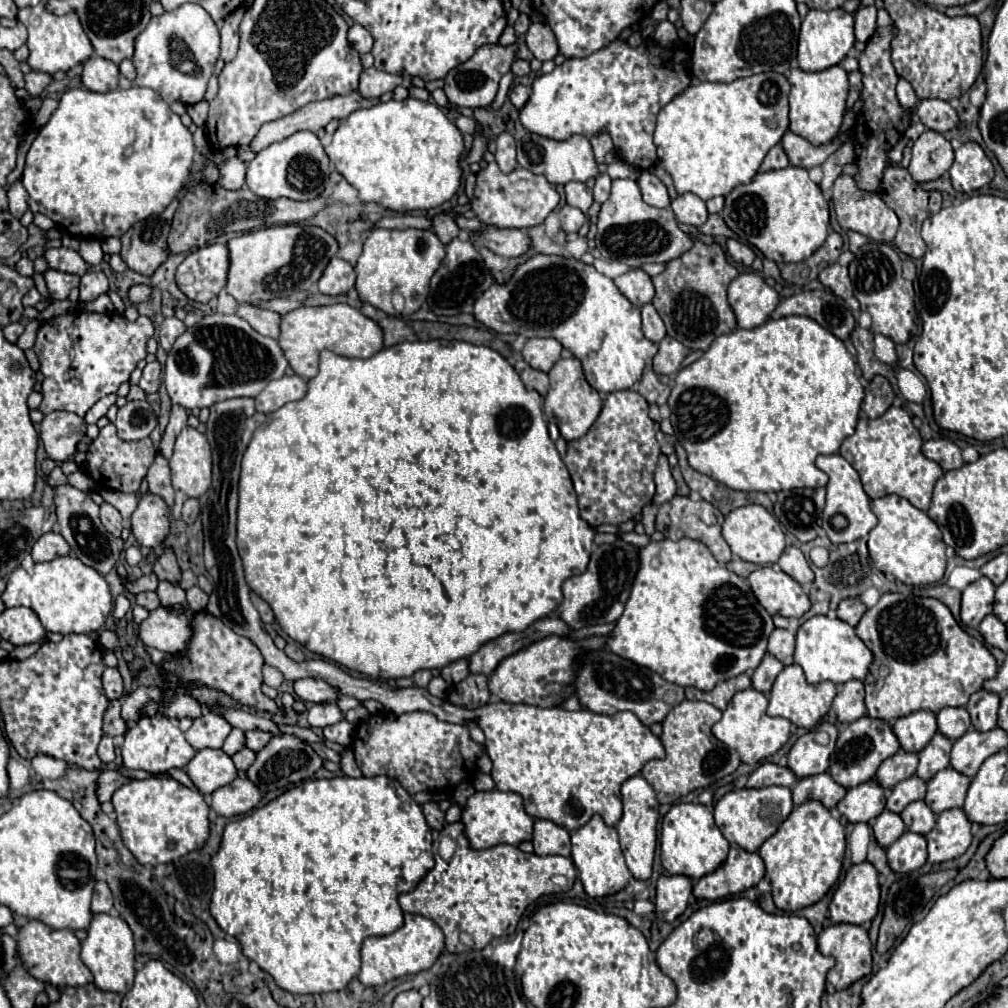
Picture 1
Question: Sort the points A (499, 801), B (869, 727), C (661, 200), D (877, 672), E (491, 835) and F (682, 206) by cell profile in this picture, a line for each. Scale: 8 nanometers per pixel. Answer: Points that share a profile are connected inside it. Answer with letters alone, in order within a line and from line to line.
A E
B
C
D
F

